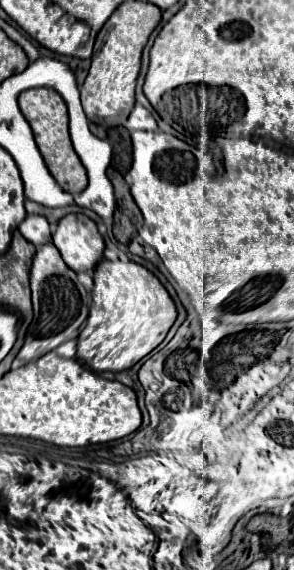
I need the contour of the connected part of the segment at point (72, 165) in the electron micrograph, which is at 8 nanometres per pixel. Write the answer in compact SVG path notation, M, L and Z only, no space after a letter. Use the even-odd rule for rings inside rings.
M27 89L19 95L19 107L23 111L23 115L27 117L33 135L35 135L35 143L51 171L51 175L55 177L55 181L59 183L59 187L71 195L81 193L87 187L87 175L85 175L85 167L79 161L71 137L69 137L69 117L67 117L67 107L65 101L61 99L61 95L55 89Z

